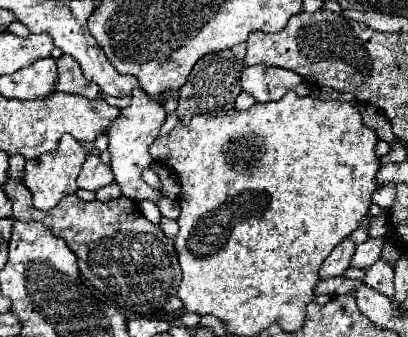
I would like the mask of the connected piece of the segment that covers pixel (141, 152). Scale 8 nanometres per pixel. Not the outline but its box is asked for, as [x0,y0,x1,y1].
[109,89,167,205]

